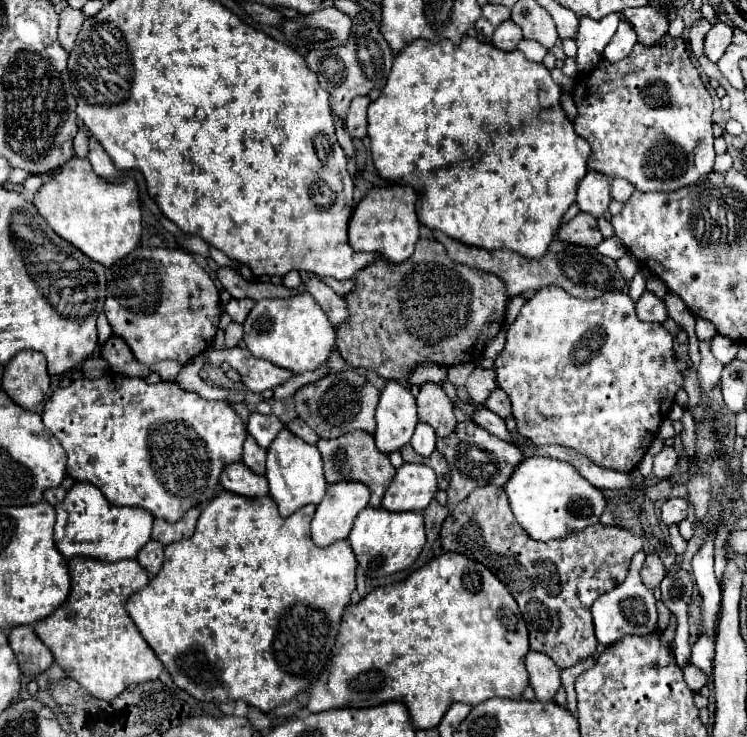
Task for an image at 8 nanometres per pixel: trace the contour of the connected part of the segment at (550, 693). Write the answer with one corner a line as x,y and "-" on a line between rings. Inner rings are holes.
530,651
526,655
526,669
530,675
530,685
536,691
538,701
552,701
560,687
560,669
558,665
542,653

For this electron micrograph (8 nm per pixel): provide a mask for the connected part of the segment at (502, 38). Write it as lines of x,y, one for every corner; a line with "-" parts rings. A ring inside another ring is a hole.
506,21
494,31
492,45
502,51
514,51
518,47
520,39
522,39
522,33
520,33
518,25
514,21

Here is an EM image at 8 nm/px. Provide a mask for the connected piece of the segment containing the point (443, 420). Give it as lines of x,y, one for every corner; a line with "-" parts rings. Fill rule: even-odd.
424,383
416,397
418,401
418,419
428,423
438,437
450,435
456,427
454,405
444,389
436,383

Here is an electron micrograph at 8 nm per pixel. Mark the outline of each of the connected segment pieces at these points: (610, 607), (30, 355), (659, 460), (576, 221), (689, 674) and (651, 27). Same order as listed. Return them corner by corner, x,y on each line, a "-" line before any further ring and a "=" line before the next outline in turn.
638,551
634,555
634,559
632,559
632,567
630,567
630,573
628,573
626,581
620,583
610,593
604,593
602,597
598,597
594,601
594,605
592,605
596,639
604,647
612,645
622,635
646,635
646,633
656,629
656,599
654,599
654,591
648,589
640,581
640,567
644,565
644,557
646,557
646,553
=
20,351
14,355
4,367
2,389
22,409
36,409
50,389
44,355
38,351
=
664,447
656,457
654,457
654,477
666,479
674,473
678,463
678,453
674,447
=
578,213
570,223
560,227
558,237
566,243
582,247
596,247
604,239
598,229
598,221
590,217
590,213
=
688,665
684,667
684,681
692,691
700,691
708,683
708,677
700,669
694,669
694,665
=
650,5
626,9
622,13
622,17
634,27
634,31
638,35
638,43
642,43
646,47
656,45
668,33
666,15
662,15
660,11
656,11

